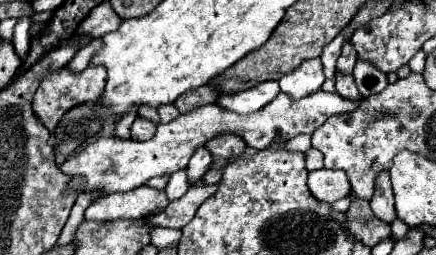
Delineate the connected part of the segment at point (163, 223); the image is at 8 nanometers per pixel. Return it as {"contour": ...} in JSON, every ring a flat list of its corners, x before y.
{"contour":[[201,185,201,187,189,187,189,191,181,197,181,199,175,199,167,205,167,209,163,209,161,213,145,219,147,223,155,223,157,227,175,227,175,229,181,229,185,227,193,217,195,217,195,211,199,209,199,205,211,197,213,193,218,190,218,185]]}

